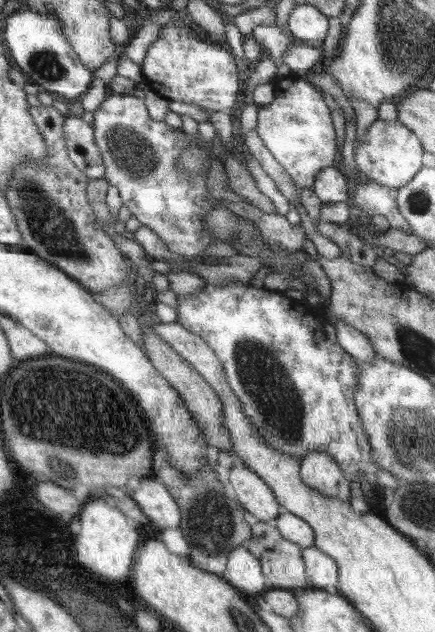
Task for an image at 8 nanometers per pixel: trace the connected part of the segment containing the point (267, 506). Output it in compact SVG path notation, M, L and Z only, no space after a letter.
M241 461L229 471L229 483L241 505L259 521L274 524L276 519L286 511L283 505L269 489L269 484L257 472L249 469Z

